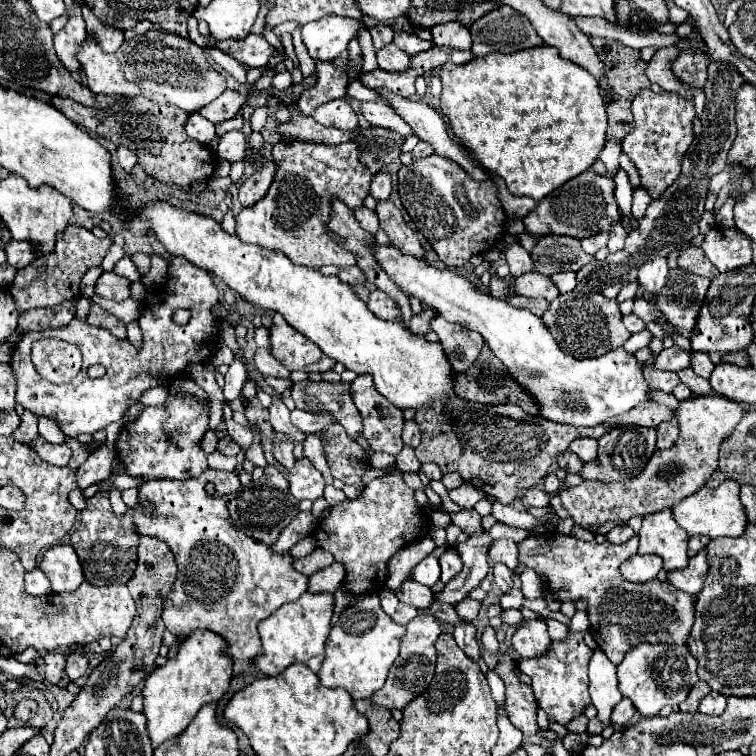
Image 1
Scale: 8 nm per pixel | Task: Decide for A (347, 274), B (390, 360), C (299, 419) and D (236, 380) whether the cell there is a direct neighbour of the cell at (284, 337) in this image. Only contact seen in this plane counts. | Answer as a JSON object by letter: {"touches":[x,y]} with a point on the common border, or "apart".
{"A":"apart","B":{"touches":[305,336]},"C":"apart","D":"apart"}

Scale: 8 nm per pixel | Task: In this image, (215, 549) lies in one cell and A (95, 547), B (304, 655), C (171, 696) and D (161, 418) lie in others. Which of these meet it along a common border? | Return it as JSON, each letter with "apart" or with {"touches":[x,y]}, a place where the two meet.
{"A":{"touches":[133,524]},"B":{"touches":[266,618]},"C":{"touches":[217,634]},"D":{"touches":[176,479]}}

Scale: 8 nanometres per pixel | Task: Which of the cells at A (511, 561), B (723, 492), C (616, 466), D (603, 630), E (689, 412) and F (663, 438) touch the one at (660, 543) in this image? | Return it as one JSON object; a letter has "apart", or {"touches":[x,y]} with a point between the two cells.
{"A":"apart","B":{"touches":[678,524]},"C":"apart","D":{"touches":[637,543]},"E":{"touches":[657,511]},"F":"apart"}

